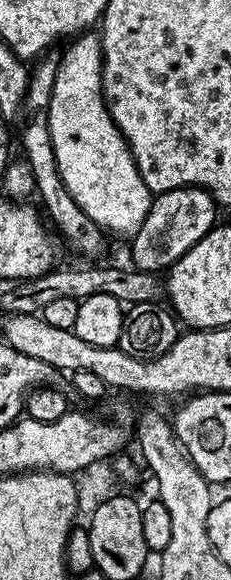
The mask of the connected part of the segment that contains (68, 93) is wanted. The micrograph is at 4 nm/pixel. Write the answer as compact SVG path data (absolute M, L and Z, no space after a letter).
M84 32L71 42L72 47L64 55L59 55L60 67L54 80L52 104L48 108L48 120L52 123L52 143L60 165L60 175L70 196L74 196L74 200L86 212L86 216L90 216L90 220L94 220L105 231L113 230L116 234L131 236L136 233L142 220L146 220L146 212L150 212L154 195L146 188L128 141L122 136L104 103L104 50L100 47L99 37L95 33Z

